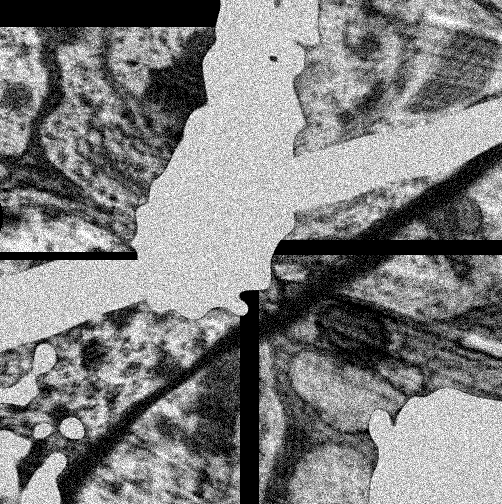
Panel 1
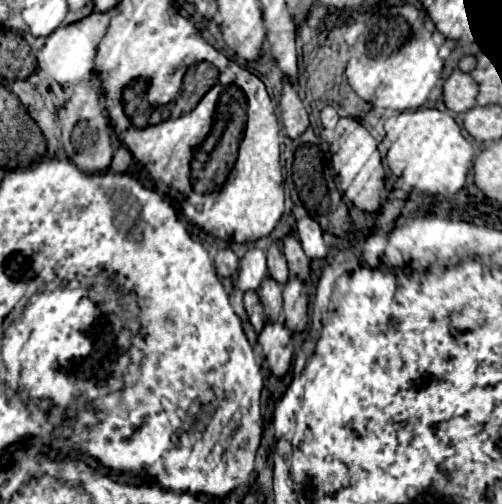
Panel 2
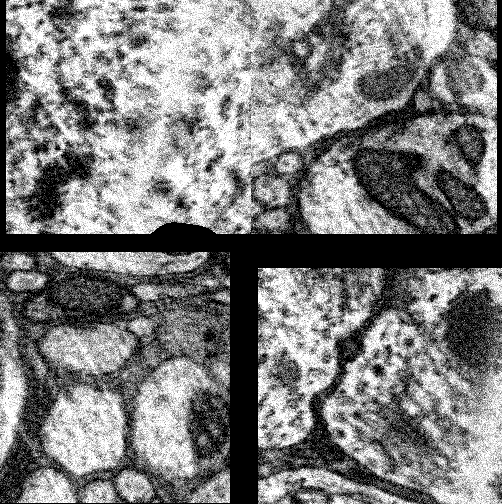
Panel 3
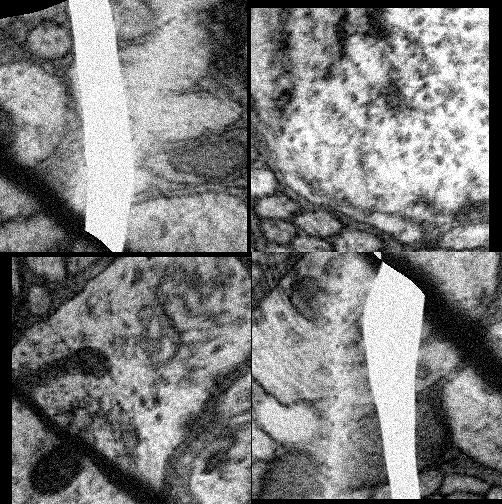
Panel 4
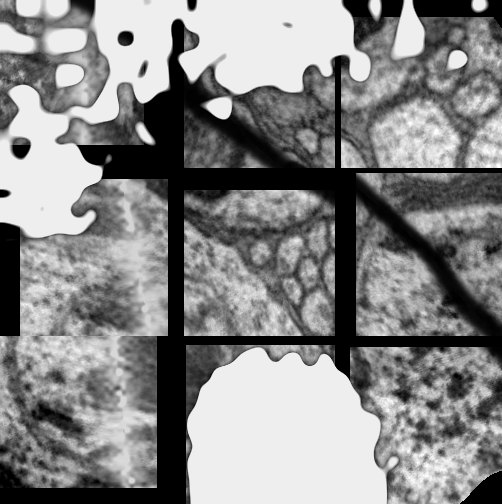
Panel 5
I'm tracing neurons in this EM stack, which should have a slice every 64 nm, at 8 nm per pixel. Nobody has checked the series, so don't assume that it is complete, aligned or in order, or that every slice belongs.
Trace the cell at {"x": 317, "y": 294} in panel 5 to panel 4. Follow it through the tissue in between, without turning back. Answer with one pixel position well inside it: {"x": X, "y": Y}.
{"x": 349, "y": 244}

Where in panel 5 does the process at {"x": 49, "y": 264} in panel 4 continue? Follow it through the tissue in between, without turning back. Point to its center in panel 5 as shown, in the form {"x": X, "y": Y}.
{"x": 290, "y": 248}

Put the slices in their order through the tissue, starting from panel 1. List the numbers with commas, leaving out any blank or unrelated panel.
1, 5, 3, 2, 4

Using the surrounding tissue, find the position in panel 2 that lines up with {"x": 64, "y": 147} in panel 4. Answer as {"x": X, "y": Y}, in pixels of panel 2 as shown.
{"x": 360, "y": 105}

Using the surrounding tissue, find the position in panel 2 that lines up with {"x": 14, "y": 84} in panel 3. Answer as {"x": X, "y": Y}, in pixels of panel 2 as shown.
{"x": 428, "y": 499}

